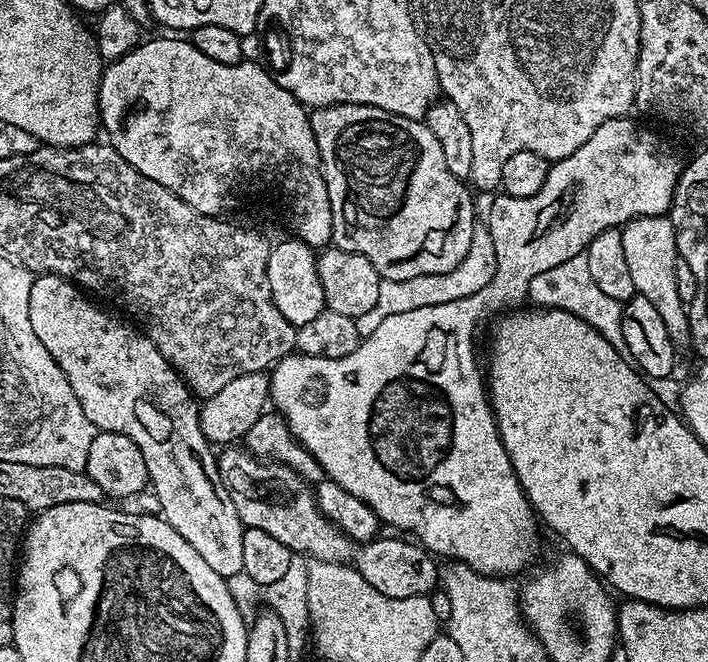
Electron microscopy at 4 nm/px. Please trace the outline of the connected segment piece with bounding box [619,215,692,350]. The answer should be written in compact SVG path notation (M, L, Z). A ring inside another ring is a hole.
M667 215L662 216L640 216L637 220L629 220L627 224L619 229L622 234L622 251L626 254L626 262L630 269L630 275L636 287L636 291L642 298L654 302L662 322L666 322L666 334L676 343L677 349L684 350L689 347L692 335L688 329L688 310L686 302L678 294L678 261L680 252L676 249L676 228L672 225Z

